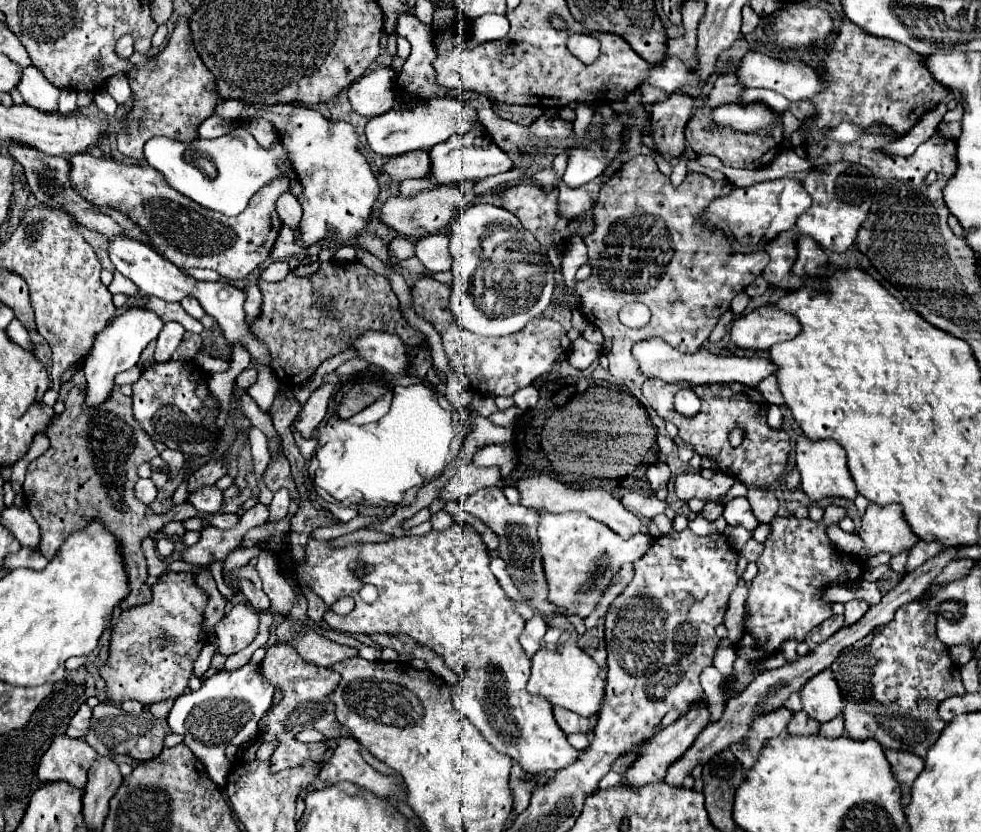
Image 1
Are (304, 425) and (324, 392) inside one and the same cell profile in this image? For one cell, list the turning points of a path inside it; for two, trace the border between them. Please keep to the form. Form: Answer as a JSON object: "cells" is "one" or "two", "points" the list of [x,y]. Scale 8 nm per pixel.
{"cells":"one","points":[[317,410]]}

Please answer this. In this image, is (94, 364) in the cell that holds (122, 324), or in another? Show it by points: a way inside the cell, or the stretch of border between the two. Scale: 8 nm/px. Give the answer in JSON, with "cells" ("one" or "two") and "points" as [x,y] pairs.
{"cells":"one","points":[[111,346]]}

